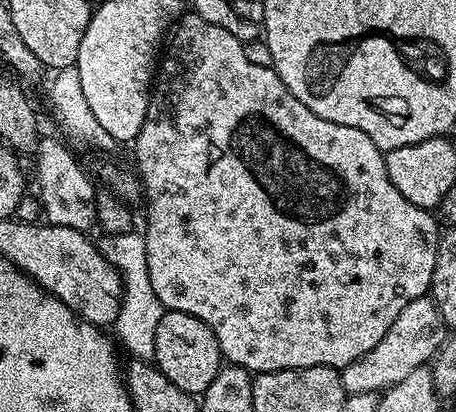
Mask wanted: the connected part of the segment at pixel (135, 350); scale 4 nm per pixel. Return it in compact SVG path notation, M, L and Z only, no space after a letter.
M130 230L113 235L106 234L102 239L97 245L99 250L123 279L122 307L118 311L118 321L113 325L114 330L117 330L116 338L121 339L132 358L152 362L156 351L157 324L165 308L159 302L149 278L148 253L143 236L140 232Z

